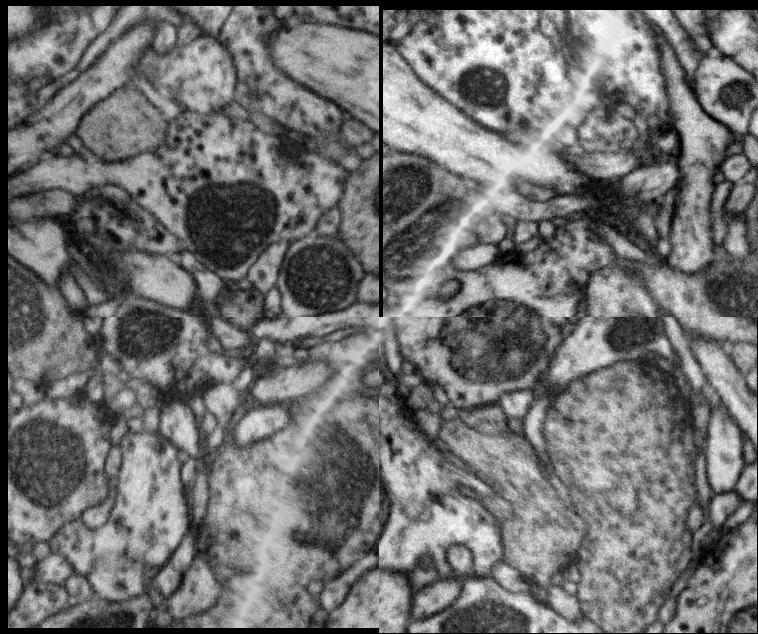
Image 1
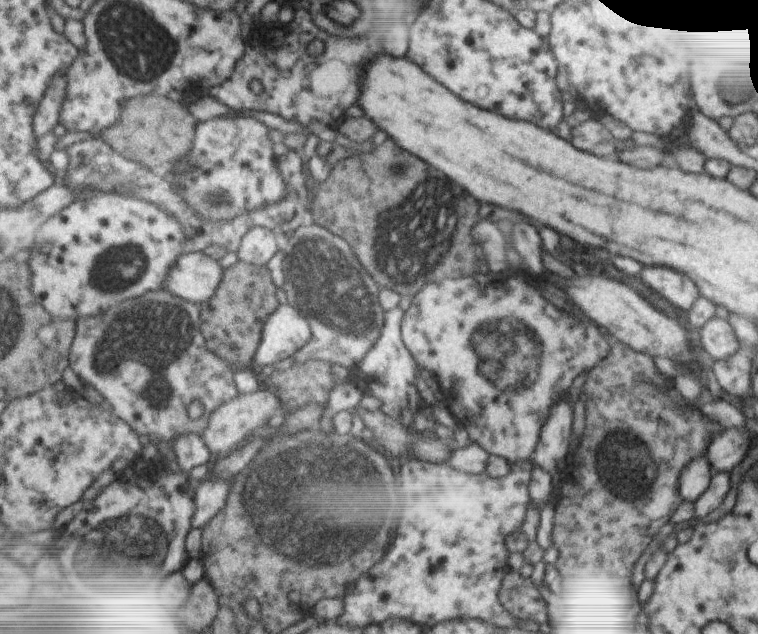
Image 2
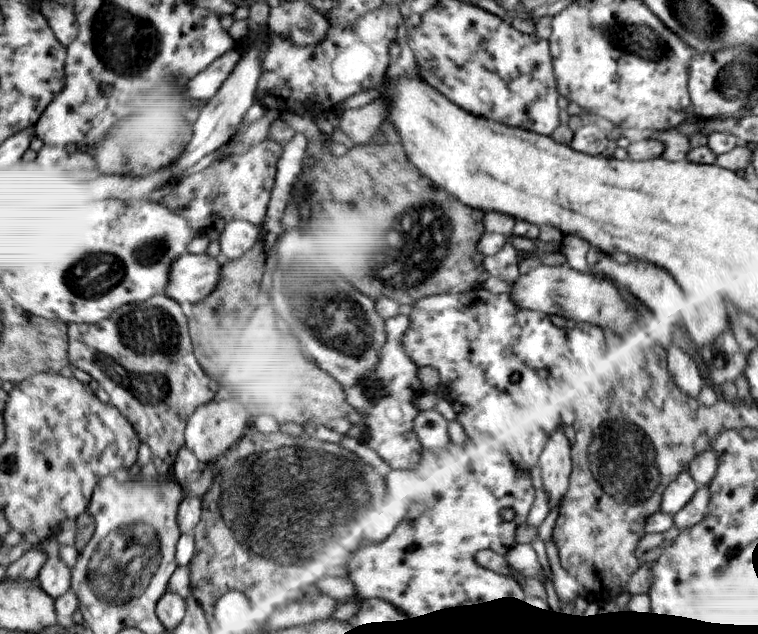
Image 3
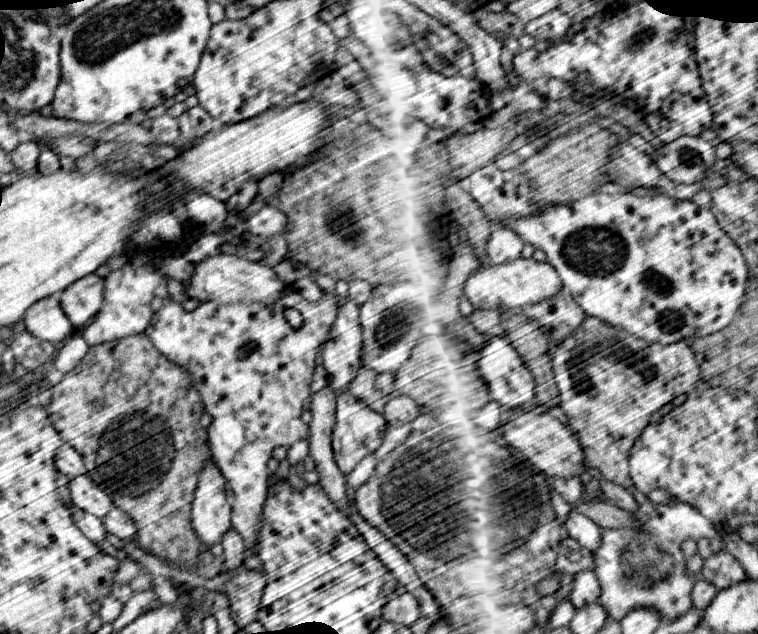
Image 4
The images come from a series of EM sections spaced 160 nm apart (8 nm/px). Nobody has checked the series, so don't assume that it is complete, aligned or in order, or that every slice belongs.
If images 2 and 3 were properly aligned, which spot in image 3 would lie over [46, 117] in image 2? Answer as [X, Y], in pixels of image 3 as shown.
[34, 129]

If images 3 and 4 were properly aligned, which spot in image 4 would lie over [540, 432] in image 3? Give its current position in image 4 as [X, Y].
[225, 437]

